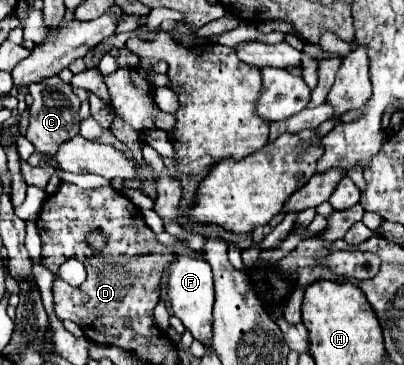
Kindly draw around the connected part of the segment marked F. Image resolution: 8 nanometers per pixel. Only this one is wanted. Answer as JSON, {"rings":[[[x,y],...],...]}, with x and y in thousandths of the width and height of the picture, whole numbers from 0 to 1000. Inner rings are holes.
{"rings":[[[436,699],[426,721],[411,732],[416,742],[416,814],[431,863],[455,885],[455,896],[475,912],[485,934],[500,945],[525,940],[525,836],[530,836],[530,781],[525,781],[525,737],[505,710],[485,710],[470,699]]]}

